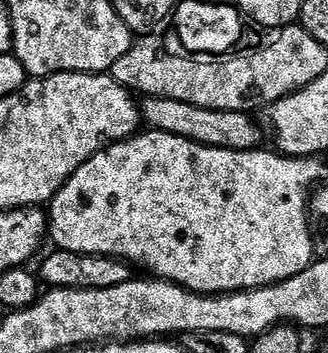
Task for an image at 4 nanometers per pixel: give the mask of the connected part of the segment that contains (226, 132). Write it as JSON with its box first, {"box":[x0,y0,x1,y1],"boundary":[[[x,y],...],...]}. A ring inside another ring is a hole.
{"box":[140,97,261,151],"boundary":[[[148,97],[140,100],[142,120],[152,130],[171,133],[175,137],[192,139],[195,143],[202,143],[208,147],[222,147],[232,151],[252,151],[260,148],[261,131],[252,114],[244,111],[208,111],[195,105],[187,105],[183,101],[170,99],[151,99]]]}

